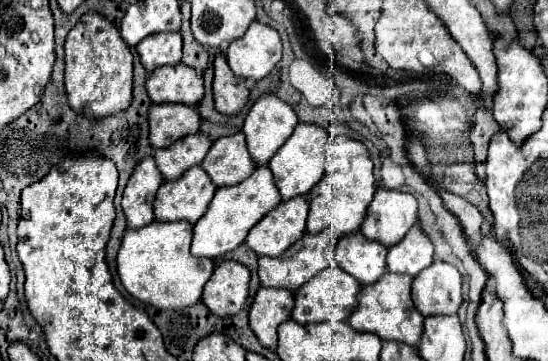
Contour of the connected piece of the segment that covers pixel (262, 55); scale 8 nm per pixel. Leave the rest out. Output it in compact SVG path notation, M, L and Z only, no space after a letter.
M252 22L246 34L226 50L232 72L246 80L262 80L278 64L280 56L282 42L278 32L262 22Z

